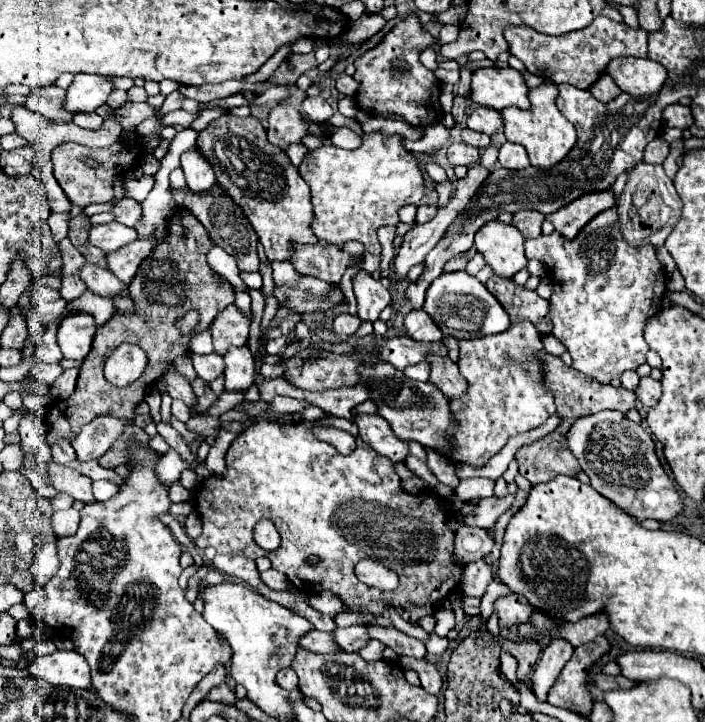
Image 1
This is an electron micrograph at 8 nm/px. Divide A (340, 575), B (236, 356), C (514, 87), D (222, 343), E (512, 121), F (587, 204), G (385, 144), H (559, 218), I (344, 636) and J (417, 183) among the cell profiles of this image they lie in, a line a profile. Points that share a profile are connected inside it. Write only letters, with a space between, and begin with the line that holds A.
A
B
C
D
E
F H
G J
I

